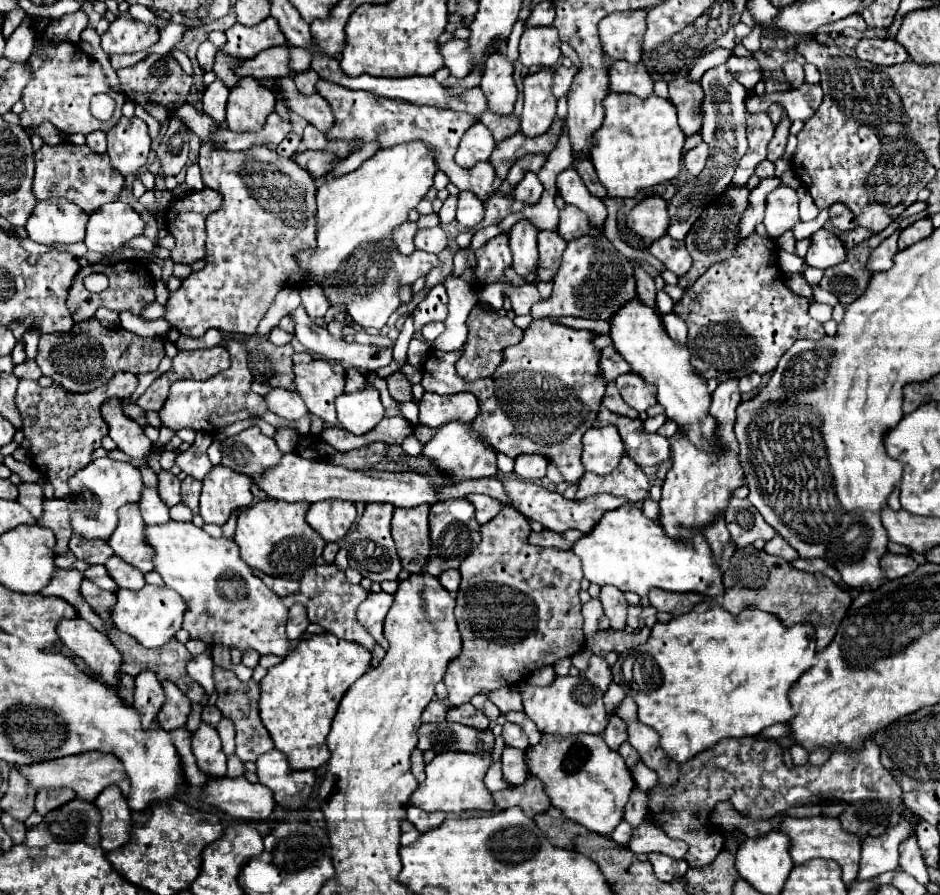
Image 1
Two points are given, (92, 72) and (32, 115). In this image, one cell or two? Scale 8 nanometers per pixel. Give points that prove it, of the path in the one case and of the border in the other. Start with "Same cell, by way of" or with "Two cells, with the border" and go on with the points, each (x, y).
Same cell, by way of (90, 78), (56, 83), (47, 103)

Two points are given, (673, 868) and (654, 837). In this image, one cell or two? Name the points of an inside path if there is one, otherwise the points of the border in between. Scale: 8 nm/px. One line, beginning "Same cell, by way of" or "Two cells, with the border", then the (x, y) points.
Two cells, with the border (648, 854), (656, 852), (663, 853), (664, 855), (669, 855), (674, 859), (685, 858)

